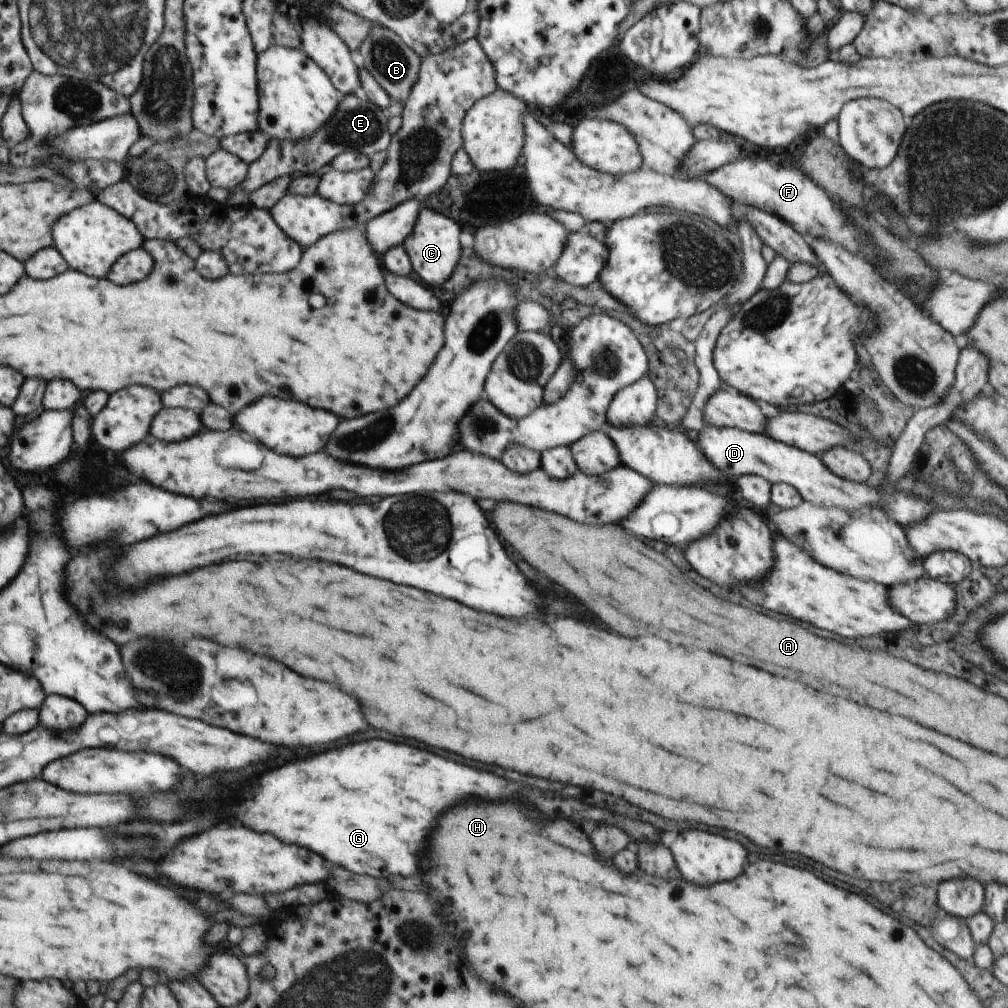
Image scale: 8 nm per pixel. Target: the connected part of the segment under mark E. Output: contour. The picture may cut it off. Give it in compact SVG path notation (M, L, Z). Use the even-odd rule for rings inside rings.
M350 93L343 97L336 109L336 112L333 114L333 117L326 121L315 134L309 137L302 137L301 141L293 140L280 140L279 138L272 138L267 146L266 150L262 153L262 156L248 164L248 174L246 175L246 180L235 186L234 189L221 189L220 187L213 187L209 190L207 195L214 201L218 203L226 204L228 196L233 190L242 189L246 193L250 194L259 188L262 188L265 184L282 177L284 175L297 175L297 174L315 174L321 173L325 169L328 169L331 162L339 155L345 152L354 151L358 154L365 154L366 156L372 157L376 152L381 150L387 150L391 141L391 134L388 131L388 119L389 114L388 110L381 109L379 106L376 106L370 99L360 98L356 93Z

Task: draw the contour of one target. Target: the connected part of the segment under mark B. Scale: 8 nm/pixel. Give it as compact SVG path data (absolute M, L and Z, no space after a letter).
M372 25L370 34L364 39L359 48L364 58L364 69L368 70L376 82L389 94L392 102L401 102L403 106L419 77L421 57L389 28Z

